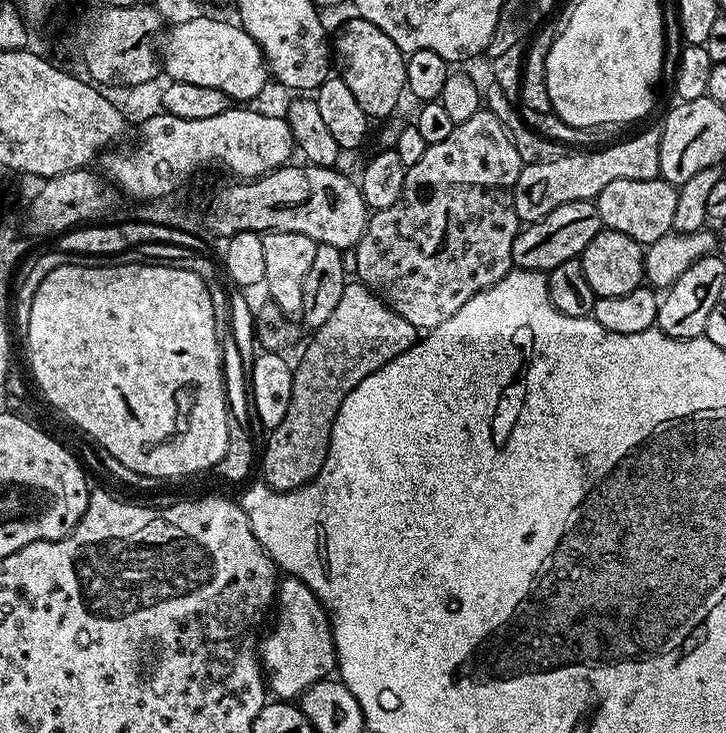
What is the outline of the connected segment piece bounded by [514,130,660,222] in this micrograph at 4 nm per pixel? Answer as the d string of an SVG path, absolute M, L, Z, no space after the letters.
M659 131L640 132L629 140L620 140L601 152L572 152L554 162L525 164L514 186L514 210L521 222L546 218L550 210L558 210L566 202L595 201L610 182L615 180L654 180L660 176Z

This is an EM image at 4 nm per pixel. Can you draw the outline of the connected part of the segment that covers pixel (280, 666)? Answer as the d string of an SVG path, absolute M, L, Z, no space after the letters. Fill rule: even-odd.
M297 576L281 579L274 600L276 629L265 640L263 637L258 655L271 695L288 702L300 697L318 681L329 679L333 675L336 668L336 647L332 645L332 622L328 612L314 590L306 586L306 582Z

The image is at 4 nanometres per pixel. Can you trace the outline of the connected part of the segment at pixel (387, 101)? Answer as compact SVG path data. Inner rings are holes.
M357 16L350 18L332 42L332 60L337 75L353 91L358 106L369 119L387 119L396 106L398 95L407 87L406 54L372 22Z

